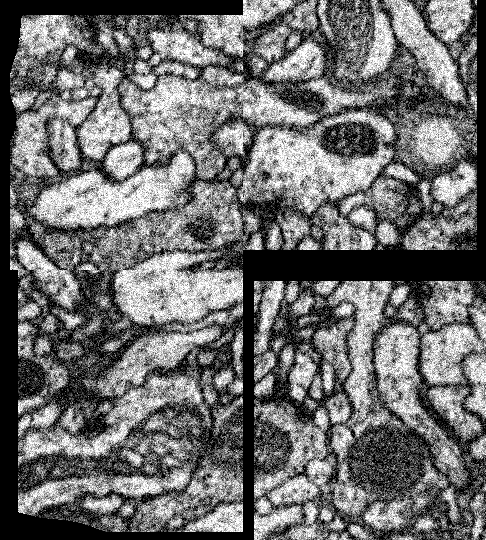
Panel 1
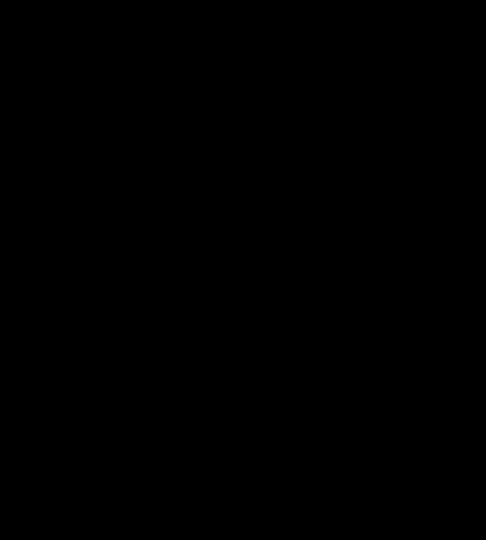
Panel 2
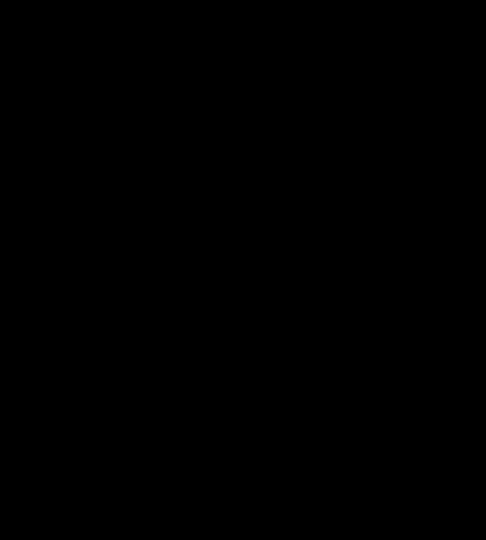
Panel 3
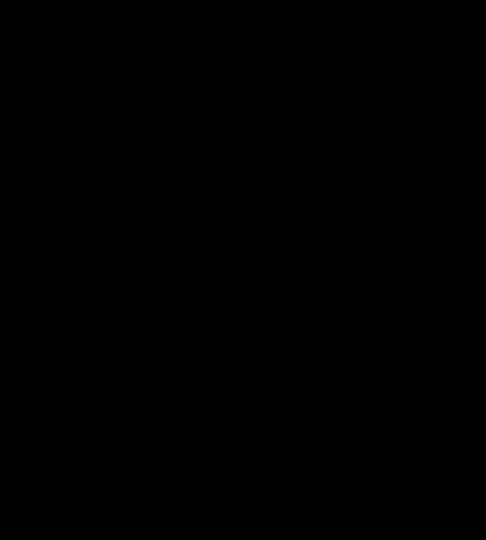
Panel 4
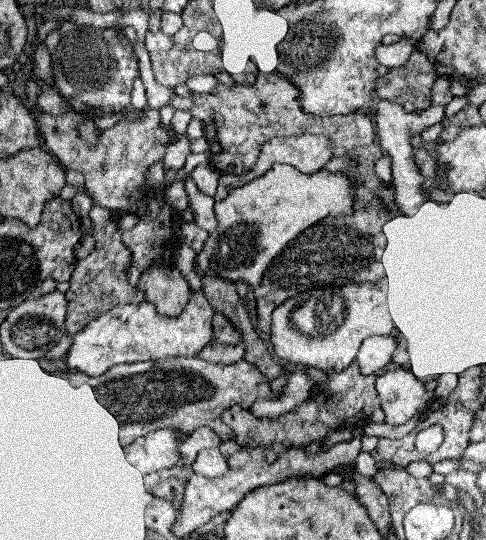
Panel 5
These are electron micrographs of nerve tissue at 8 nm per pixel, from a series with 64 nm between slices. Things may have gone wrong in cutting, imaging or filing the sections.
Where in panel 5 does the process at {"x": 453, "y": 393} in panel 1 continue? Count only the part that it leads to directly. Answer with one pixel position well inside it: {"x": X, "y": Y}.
{"x": 10, "y": 125}

